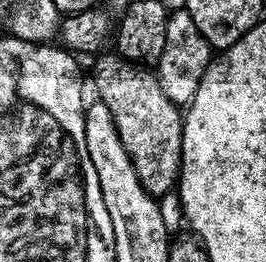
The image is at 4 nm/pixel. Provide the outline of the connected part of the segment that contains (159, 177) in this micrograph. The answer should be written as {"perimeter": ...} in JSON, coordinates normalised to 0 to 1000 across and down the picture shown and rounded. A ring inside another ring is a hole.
{"perimeter":[[[440,198],[395,202],[365,221],[372,233],[353,248],[365,382],[391,389],[406,424],[421,424],[451,546],[466,546],[466,576],[481,576],[481,607],[496,607],[526,698],[568,752],[605,760],[658,710],[684,637],[688,435],[673,405],[617,363],[617,332],[602,332],[590,290],[560,260],[470,233]]]}

